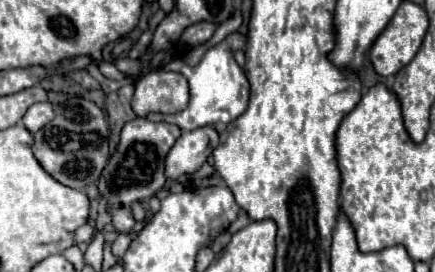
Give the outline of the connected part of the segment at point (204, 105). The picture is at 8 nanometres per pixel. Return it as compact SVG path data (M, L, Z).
M231 33L219 45L211 47L203 55L201 63L195 67L186 64L178 55L175 61L171 61L165 69L181 73L189 81L191 101L183 111L175 113L175 115L155 115L151 119L153 121L175 123L179 129L185 129L185 131L191 131L195 127L215 125L215 123L225 123L227 125L227 123L235 121L247 109L247 103L249 103L249 81L247 81L243 69L233 59L233 51L243 49L243 47L245 47L245 37L239 35L239 33Z

